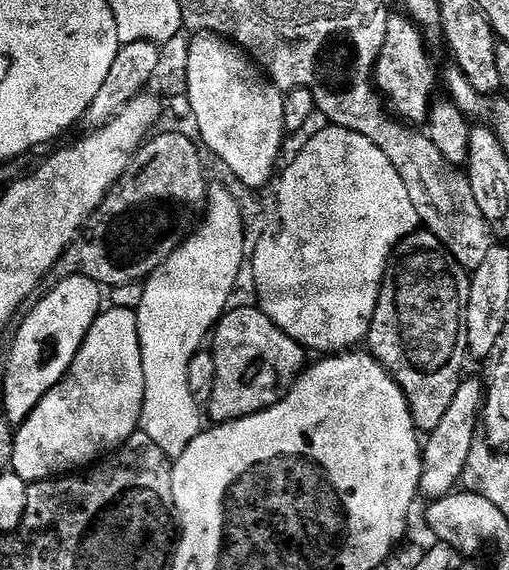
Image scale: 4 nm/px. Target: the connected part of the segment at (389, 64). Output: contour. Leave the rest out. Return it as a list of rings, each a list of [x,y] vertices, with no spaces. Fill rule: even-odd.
[[[388,16],[386,42],[376,57],[374,87],[386,101],[391,115],[405,125],[420,126],[428,119],[428,110],[434,103],[436,92],[436,64],[424,45],[425,33],[413,24],[407,16]],[[388,99],[388,100],[387,100]],[[392,107],[392,108],[391,108]]]

